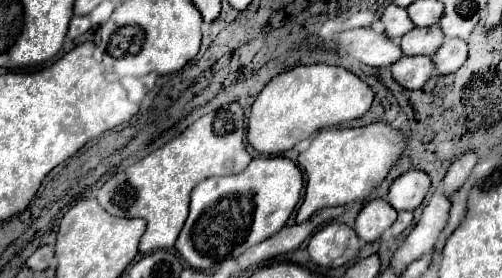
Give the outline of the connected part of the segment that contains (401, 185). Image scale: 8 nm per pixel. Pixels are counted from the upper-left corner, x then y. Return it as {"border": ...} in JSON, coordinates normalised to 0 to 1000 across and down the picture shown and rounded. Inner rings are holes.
{"border":[[[813,612],[793,633],[773,683],[773,727],[789,755],[825,755],[841,734],[857,676],[857,633],[841,612]]]}

